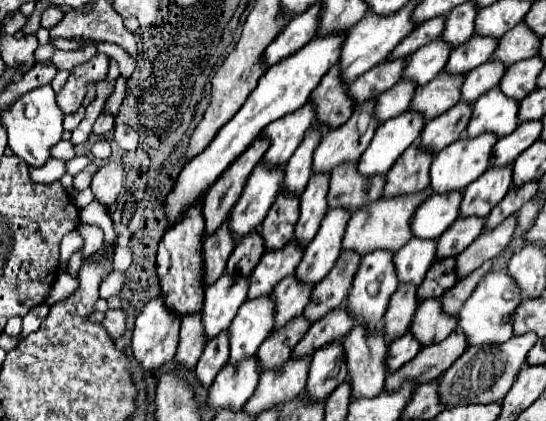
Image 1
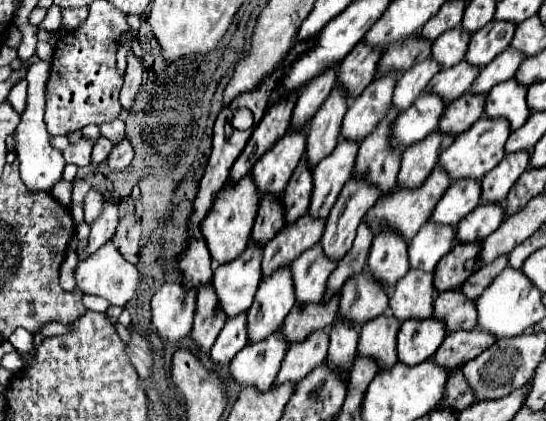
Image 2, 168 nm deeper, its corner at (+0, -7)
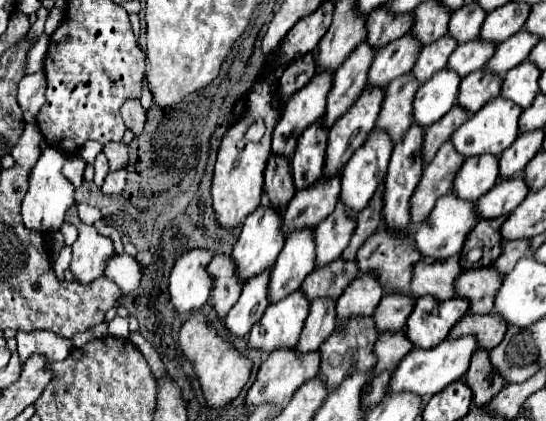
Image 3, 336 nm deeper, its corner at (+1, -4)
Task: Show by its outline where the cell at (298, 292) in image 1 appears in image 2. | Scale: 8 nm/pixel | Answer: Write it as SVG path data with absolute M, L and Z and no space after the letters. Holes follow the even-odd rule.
M313 246L291 264L295 302L299 306L317 304L323 300L325 282L335 270L337 262L323 256L319 246Z

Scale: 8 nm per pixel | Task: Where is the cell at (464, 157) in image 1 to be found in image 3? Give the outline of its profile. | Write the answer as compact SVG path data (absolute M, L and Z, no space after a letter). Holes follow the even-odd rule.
M494 97L480 111L470 115L470 119L462 127L454 131L452 143L464 157L474 157L474 155L484 155L484 153L500 155L504 149L508 149L514 143L514 139L520 133L518 131L520 113L522 109L516 103L510 103L508 99L502 99L502 97Z

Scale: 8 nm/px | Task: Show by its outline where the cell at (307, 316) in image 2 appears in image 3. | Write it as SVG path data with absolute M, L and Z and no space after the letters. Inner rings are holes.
M338 259L330 267L316 267L302 283L304 295L314 301L318 297L338 299L346 285L358 275L358 265L354 261Z

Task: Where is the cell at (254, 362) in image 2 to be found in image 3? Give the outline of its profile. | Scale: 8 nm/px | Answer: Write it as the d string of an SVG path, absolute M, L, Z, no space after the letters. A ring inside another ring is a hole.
M292 291L286 299L272 303L262 319L250 331L250 345L260 347L264 353L272 353L278 347L294 347L304 327L310 301L302 291Z

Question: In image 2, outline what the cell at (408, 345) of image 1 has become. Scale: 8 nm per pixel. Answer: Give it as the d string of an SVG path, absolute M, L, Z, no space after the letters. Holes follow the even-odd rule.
M433 318L427 320L407 320L401 324L397 334L397 356L405 366L415 366L425 362L435 354L445 338L443 322Z

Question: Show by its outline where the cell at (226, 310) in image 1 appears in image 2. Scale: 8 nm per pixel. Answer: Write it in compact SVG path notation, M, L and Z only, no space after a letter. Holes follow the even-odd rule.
M249 242L239 258L215 270L213 288L219 300L219 308L227 318L249 310L255 290L261 282L261 252L261 246L251 246Z

